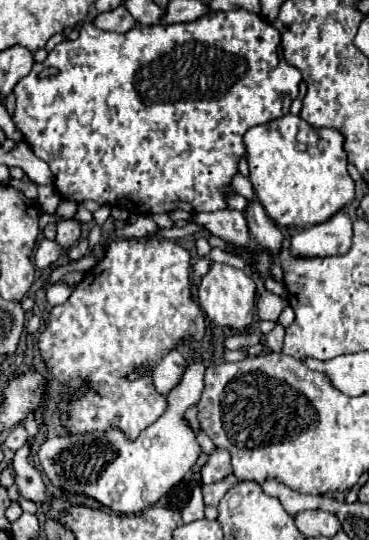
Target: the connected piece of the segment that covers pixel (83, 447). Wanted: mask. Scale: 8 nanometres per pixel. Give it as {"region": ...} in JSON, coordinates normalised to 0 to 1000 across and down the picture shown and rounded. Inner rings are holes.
{"region":[[[545,667],[518,670],[496,704],[453,730],[453,763],[420,785],[393,793],[371,815],[355,819],[328,796],[133,811],[95,837],[100,867],[154,907],[230,915],[322,952],[371,952],[425,933],[425,926],[447,919],[463,900],[501,885],[545,841],[528,800],[512,785],[501,785],[496,767],[545,737],[550,693],[556,678]]]}

